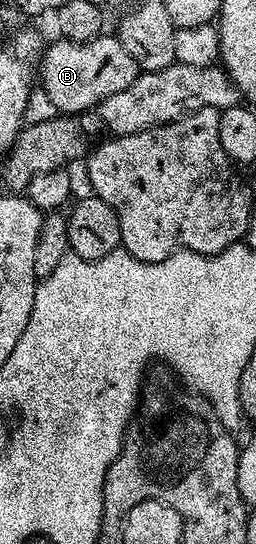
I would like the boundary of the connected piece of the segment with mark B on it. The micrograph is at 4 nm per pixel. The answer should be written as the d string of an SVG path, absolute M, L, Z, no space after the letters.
M99 36L87 42L67 42L65 40L51 41L47 45L40 63L40 89L48 94L55 105L57 113L62 116L79 116L85 110L93 111L108 96L128 88L140 73L138 65L124 52L124 44L116 36Z

